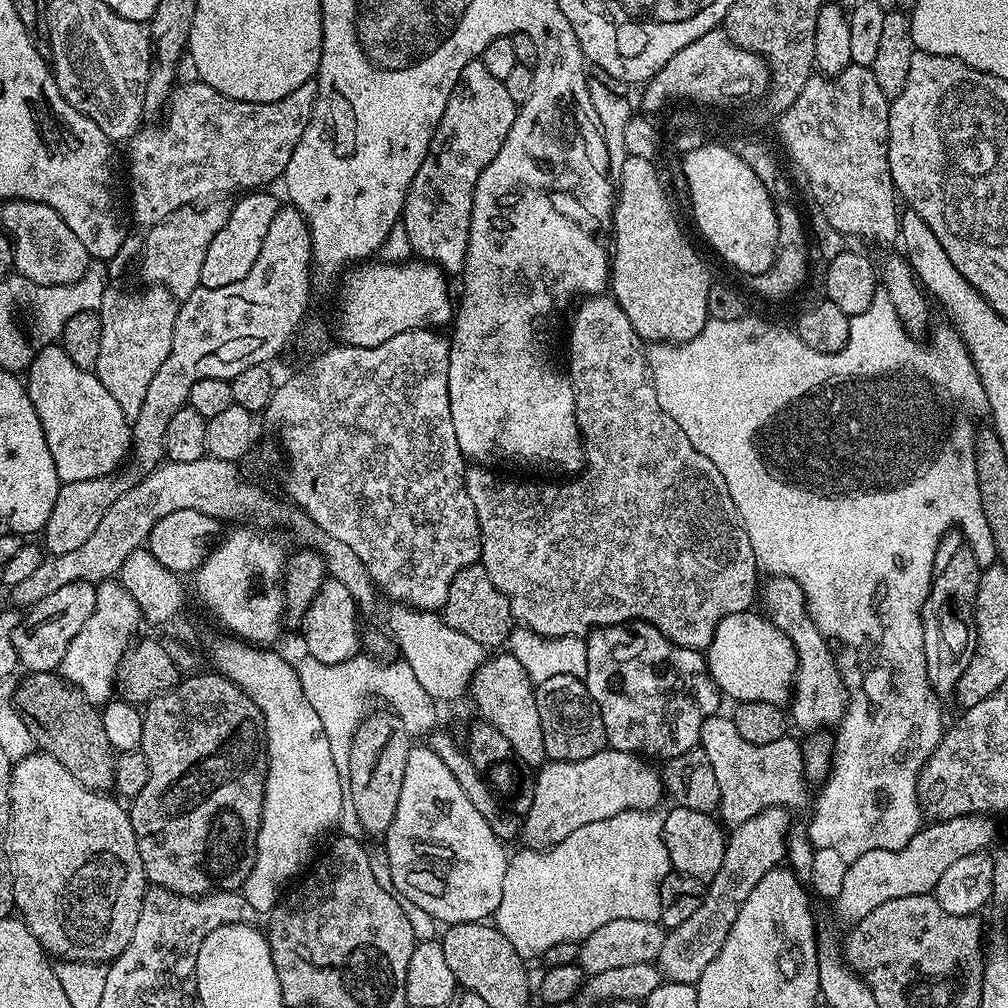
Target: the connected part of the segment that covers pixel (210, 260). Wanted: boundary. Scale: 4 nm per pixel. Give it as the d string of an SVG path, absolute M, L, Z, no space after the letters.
M252 190L241 196L244 197L232 204L226 226L214 234L214 242L210 242L210 250L206 250L206 259L202 261L201 288L221 288L246 278L246 274L250 274L250 266L254 266L258 258L258 250L262 250L262 241L266 238L266 230L270 230L270 222L274 222L282 207L281 201L276 201L268 190Z

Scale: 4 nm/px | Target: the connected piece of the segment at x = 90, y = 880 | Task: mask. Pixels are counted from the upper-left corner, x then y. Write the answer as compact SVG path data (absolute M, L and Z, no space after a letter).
M39 750L12 765L6 847L12 866L14 908L44 951L57 961L104 964L117 960L122 950L130 946L130 938L134 938L138 926L138 914L142 914L146 877L134 826L128 808L120 805L119 799L110 797L82 786L58 758Z

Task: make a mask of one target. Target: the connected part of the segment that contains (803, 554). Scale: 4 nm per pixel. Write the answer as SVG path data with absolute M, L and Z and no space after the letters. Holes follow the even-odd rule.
M885 294L876 295L874 302L870 302L870 306L866 310L862 310L862 314L858 314L849 319L848 325L850 326L850 334L848 335L847 346L837 352L819 352L818 350L810 350L810 346L806 346L806 342L802 342L802 338L797 336L791 327L779 328L778 325L767 324L764 320L747 320L747 318L738 320L709 319L708 325L706 325L693 340L688 340L685 344L656 342L647 349L646 355L648 357L648 370L652 373L652 385L658 394L658 402L662 406L662 410L666 410L666 414L670 414L670 418L674 418L674 422L678 422L682 434L686 434L686 438L690 438L694 450L698 450L698 454L706 454L706 458L710 458L710 462L714 462L714 466L718 466L718 474L722 474L722 478L726 482L726 490L730 490L730 498L734 498L734 506L738 510L740 520L743 522L746 534L750 538L750 546L754 550L757 569L759 569L761 573L768 572L764 574L767 574L769 577L785 576L796 582L802 590L805 600L808 602L808 613L814 622L814 626L816 626L824 636L827 636L829 641L835 642L837 645L840 643L841 646L844 647L844 656L842 652L842 675L844 678L844 688L848 692L848 708L844 712L844 719L841 720L838 725L838 731L840 731L840 733L834 736L832 770L828 774L828 779L823 781L821 788L824 789L821 790L820 797L816 800L816 809L812 812L812 821L808 824L806 835L808 841L812 843L813 849L835 850L837 854L842 854L844 860L851 862L862 858L862 854L866 854L870 850L898 850L902 846L906 846L906 842L910 842L910 838L914 838L914 834L918 834L922 827L922 821L920 821L922 809L920 807L920 798L916 794L916 783L920 777L922 766L928 761L930 754L938 746L941 736L943 736L946 731L944 712L940 709L940 704L942 704L941 697L937 696L936 691L930 686L930 678L926 674L926 646L924 645L924 622L922 619L924 603L926 602L928 591L932 585L932 570L936 567L936 551L940 549L940 541L944 539L946 533L951 529L948 528L951 524L960 524L961 530L959 529L959 531L962 533L963 539L966 541L968 547L972 549L977 564L981 566L992 566L997 563L998 557L996 547L994 546L992 531L990 530L990 522L986 522L986 514L982 510L982 498L978 494L978 470L976 469L978 427L976 428L976 420L972 417L972 415L987 417L990 409L988 407L988 399L986 398L986 390L978 378L978 370L970 358L968 348L964 344L964 339L961 338L960 333L956 331L955 327L947 326L948 328L940 328L937 330L936 337L933 338L932 345L930 345L929 348L923 348L923 346L916 341L919 339L913 338L902 326L902 322L898 318L898 314L894 310L890 298ZM856 664L868 664L868 676Z

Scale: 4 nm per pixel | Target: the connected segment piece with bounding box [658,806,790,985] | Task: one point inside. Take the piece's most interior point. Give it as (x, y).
(752, 848)

